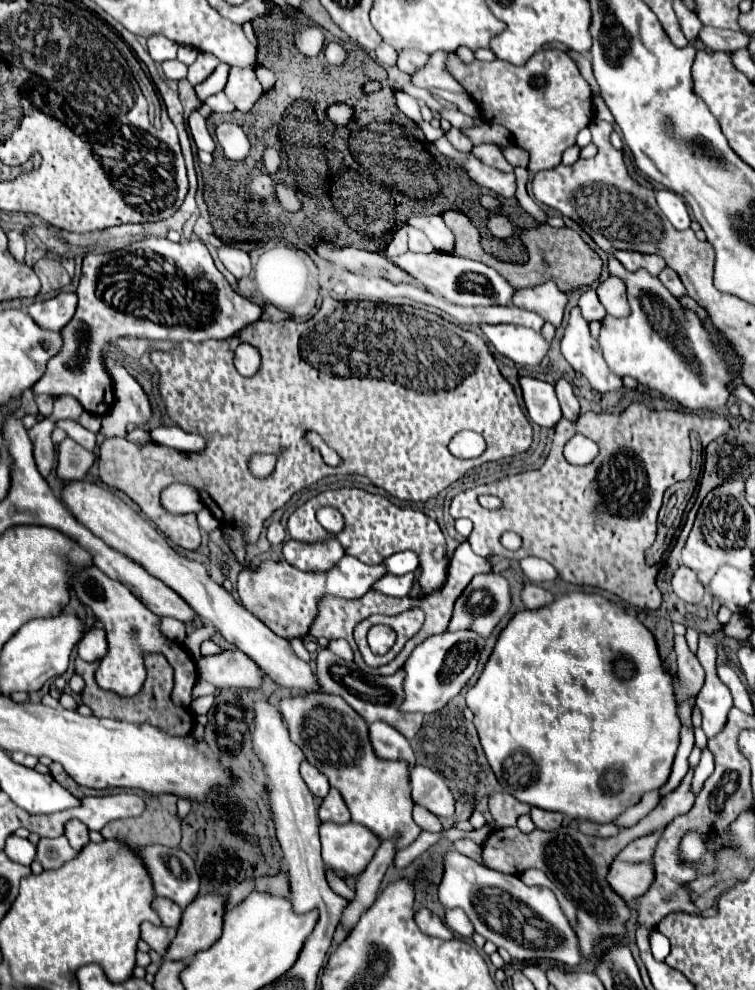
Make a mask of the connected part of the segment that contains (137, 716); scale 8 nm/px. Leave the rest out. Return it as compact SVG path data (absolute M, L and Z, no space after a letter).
M152 652L152 654L144 656L146 682L140 688L140 692L136 696L130 696L130 698L122 698L114 692L104 692L102 688L98 688L98 684L94 680L94 672L98 670L98 664L100 664L100 660L94 660L90 664L80 660L80 658L74 660L74 672L78 676L82 676L82 680L86 682L84 690L80 692L80 700L94 712L94 716L130 720L130 722L148 722L148 724L156 724L162 730L168 730L168 734L188 734L188 732L192 732L194 718L192 718L190 710L172 704L172 698L170 698L170 694L172 694L172 668L170 668L170 662L162 654Z

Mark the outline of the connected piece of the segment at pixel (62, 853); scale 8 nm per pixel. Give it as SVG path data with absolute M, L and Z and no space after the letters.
M58 836L54 840L40 838L36 850L38 850L36 858L44 870L56 870L64 862L68 862L76 856L76 852L74 852L74 848L70 848L70 842L66 840L66 836Z

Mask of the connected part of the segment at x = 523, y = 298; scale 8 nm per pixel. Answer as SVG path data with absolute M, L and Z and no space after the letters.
M544 282L534 288L522 288L512 298L514 306L540 314L546 322L554 324L556 328L562 324L566 302L568 296L554 282Z

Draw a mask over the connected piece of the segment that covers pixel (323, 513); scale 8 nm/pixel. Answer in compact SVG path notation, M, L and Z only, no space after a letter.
M321 508L318 510L316 517L318 522L331 534L337 534L344 526L342 515L334 508Z

